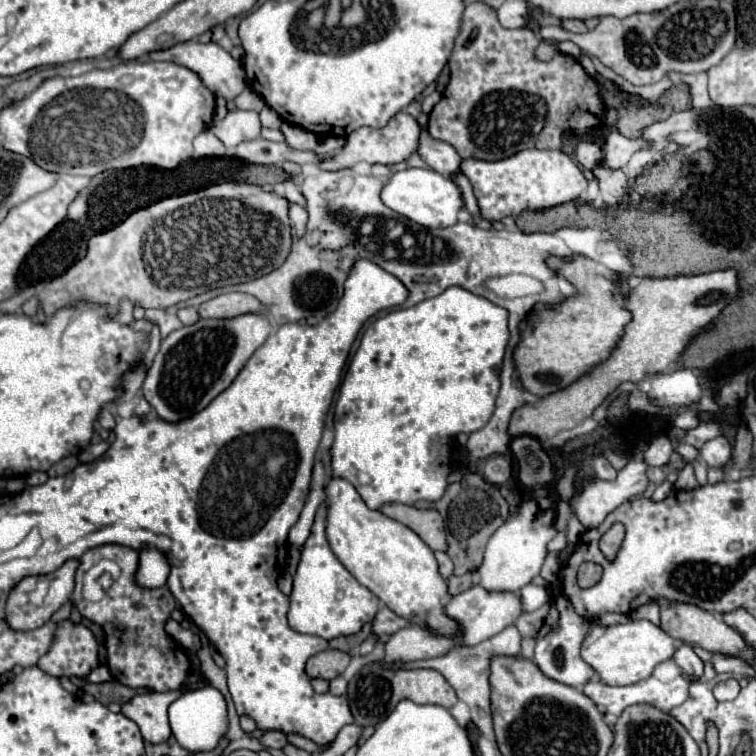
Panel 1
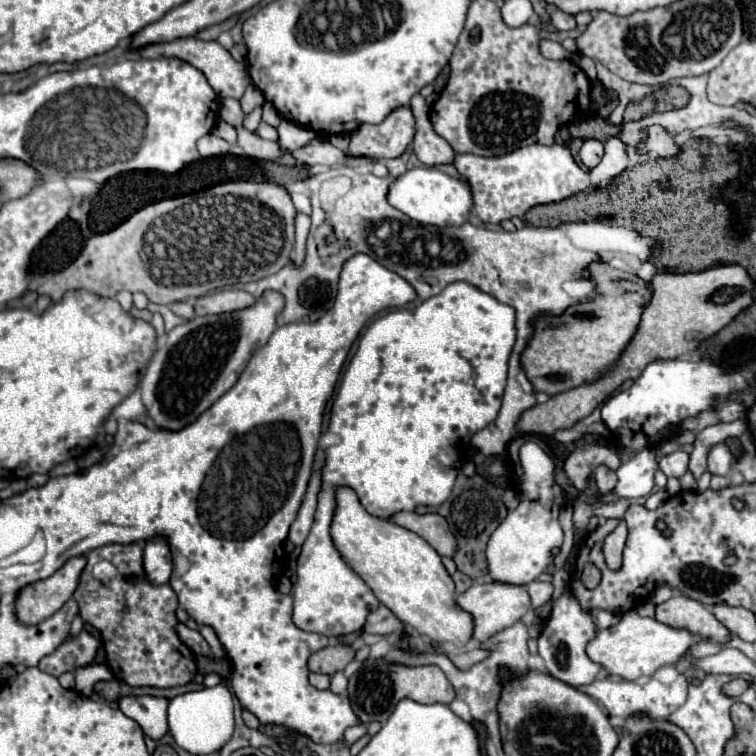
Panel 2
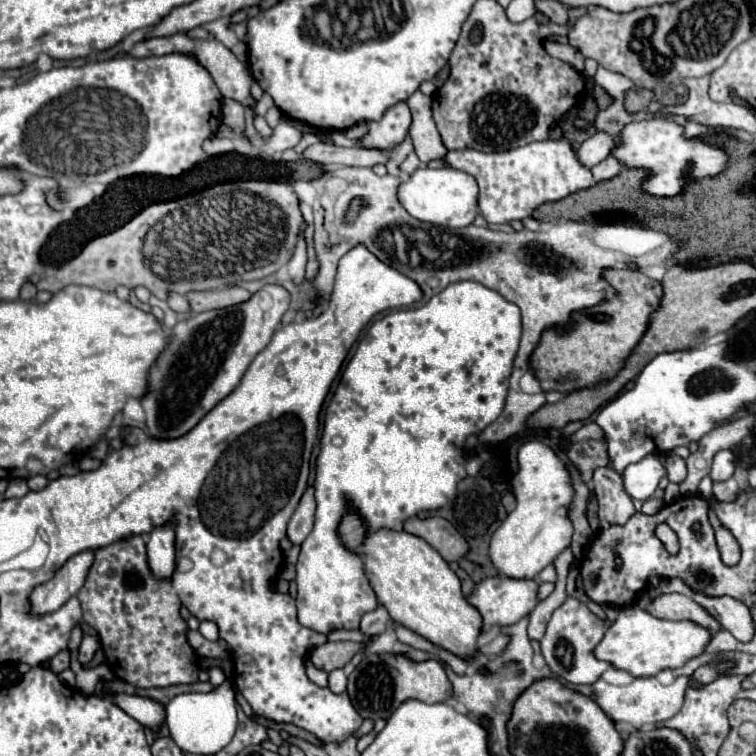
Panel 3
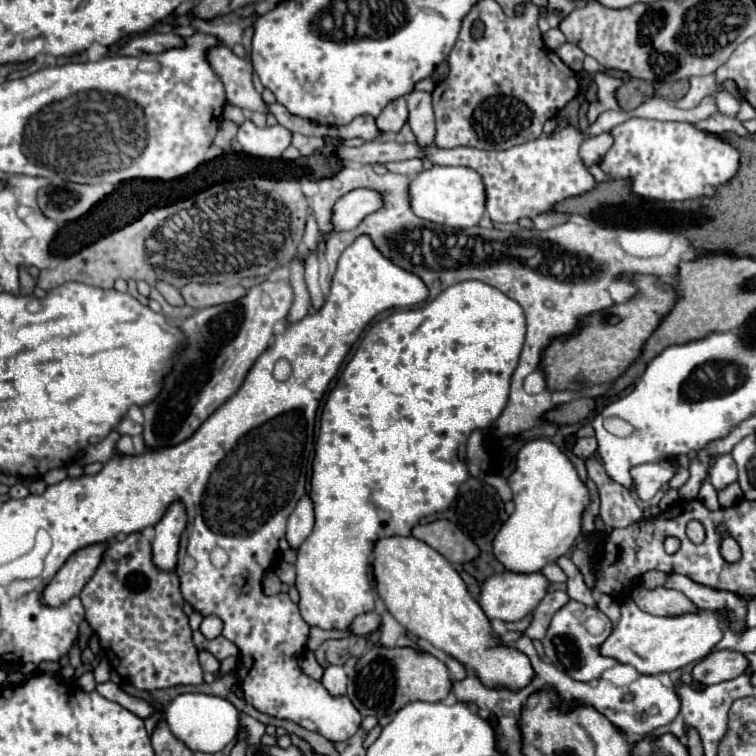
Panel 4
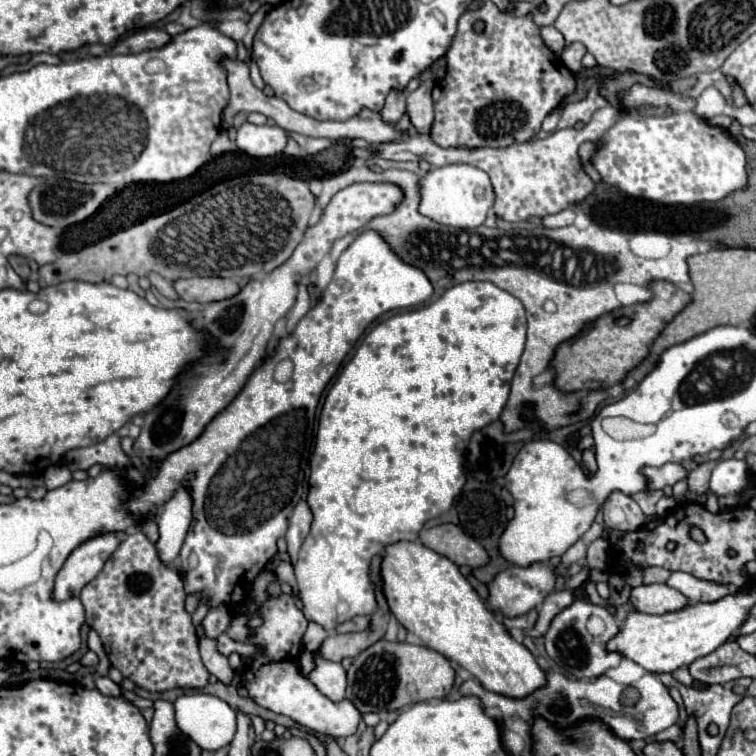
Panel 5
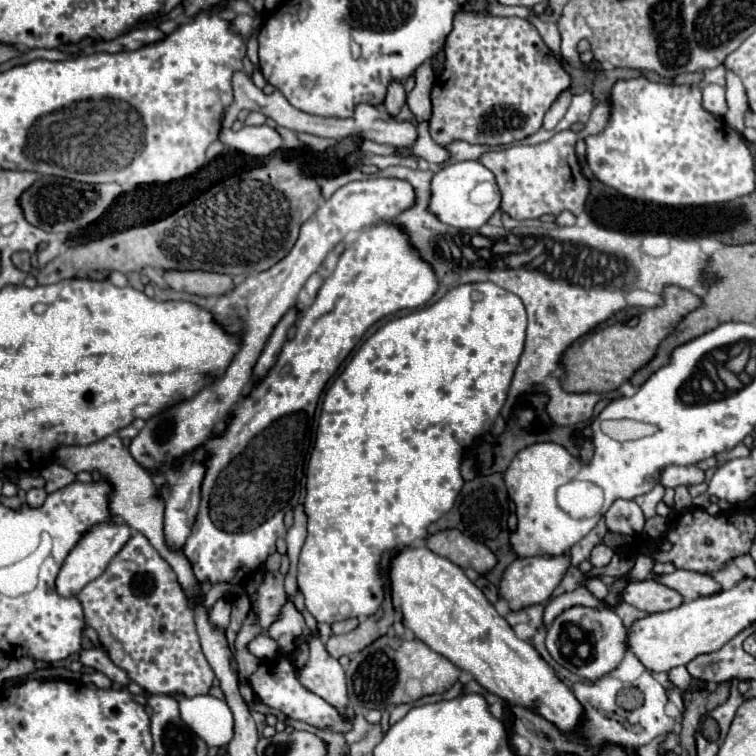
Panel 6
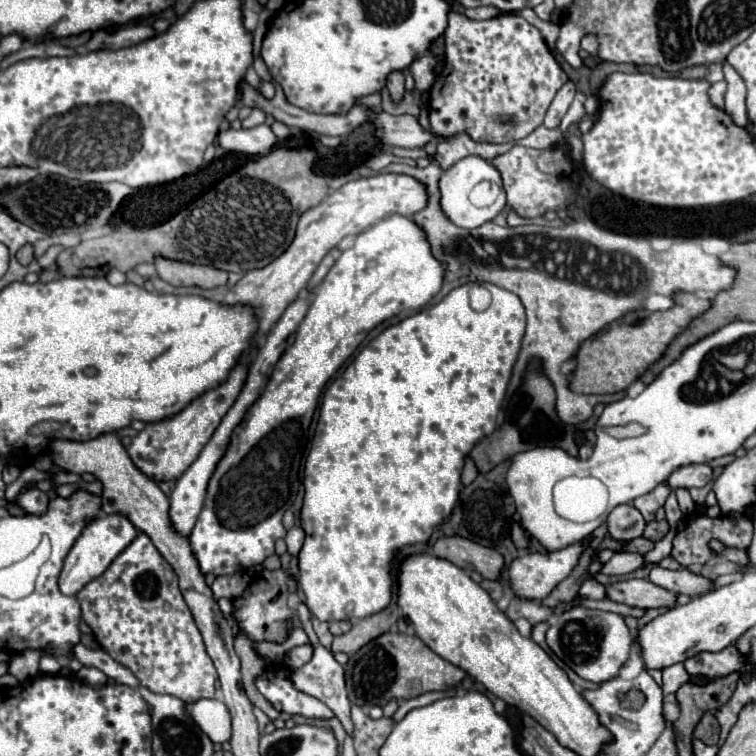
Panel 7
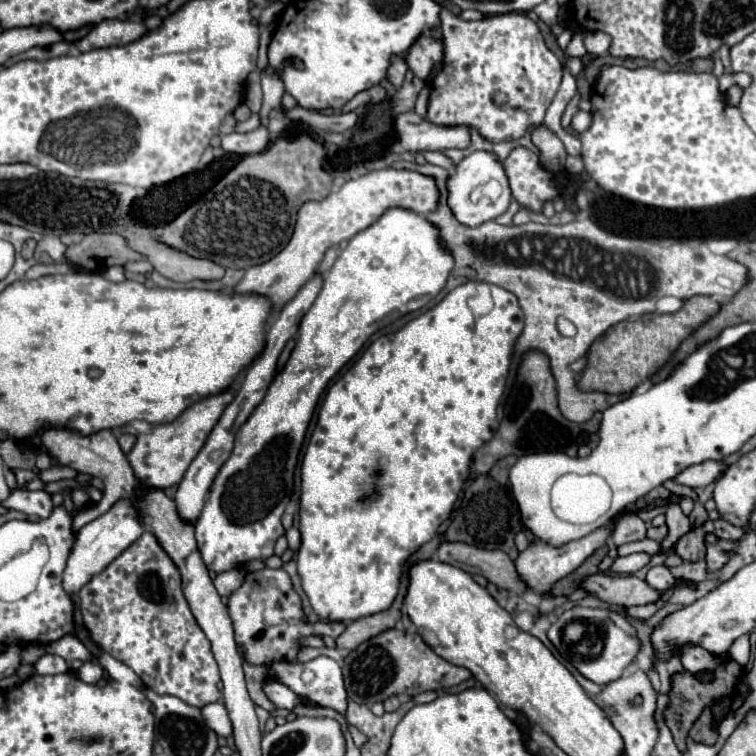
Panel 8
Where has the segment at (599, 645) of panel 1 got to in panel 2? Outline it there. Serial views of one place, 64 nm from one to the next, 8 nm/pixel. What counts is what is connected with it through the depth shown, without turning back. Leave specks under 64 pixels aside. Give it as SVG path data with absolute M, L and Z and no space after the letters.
M628 610L616 626L600 630L596 640L588 644L586 652L594 662L604 666L606 672L622 676L624 680L638 680L652 676L662 666L678 664L690 652L694 640L698 638L686 628L674 628L654 618L640 616L636 610Z

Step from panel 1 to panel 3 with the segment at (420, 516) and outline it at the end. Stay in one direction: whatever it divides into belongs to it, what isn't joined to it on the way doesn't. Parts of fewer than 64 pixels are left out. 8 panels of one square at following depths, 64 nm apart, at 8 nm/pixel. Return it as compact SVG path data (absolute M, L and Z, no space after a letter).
M440 516L434 518L410 518L404 524L404 530L426 540L434 550L440 552L440 556L446 562L458 562L460 558L464 558L470 552L470 546L466 542L466 538L452 528L452 524Z

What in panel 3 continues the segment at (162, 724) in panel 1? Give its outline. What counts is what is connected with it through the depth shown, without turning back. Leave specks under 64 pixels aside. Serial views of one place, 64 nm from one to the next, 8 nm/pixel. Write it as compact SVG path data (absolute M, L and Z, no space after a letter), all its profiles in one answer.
M104 694L112 702L116 702L124 712L128 712L132 718L136 718L140 724L158 728L164 722L164 706L142 696L130 696L130 694Z

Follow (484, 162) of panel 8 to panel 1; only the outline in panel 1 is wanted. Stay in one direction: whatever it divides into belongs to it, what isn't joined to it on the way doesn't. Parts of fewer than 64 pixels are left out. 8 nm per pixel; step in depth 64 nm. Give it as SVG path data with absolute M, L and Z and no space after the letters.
M406 168L392 174L384 186L382 200L394 212L400 212L402 216L408 216L408 220L426 228L444 228L456 224L458 212L464 208L464 194L460 186L452 178L446 178L430 168Z

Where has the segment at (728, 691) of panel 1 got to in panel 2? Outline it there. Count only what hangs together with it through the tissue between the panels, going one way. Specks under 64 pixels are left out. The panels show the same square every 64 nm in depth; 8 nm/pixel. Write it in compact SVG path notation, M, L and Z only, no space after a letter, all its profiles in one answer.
M736 678L724 686L724 692L728 692L728 696L740 696L746 688L748 688L748 680Z

